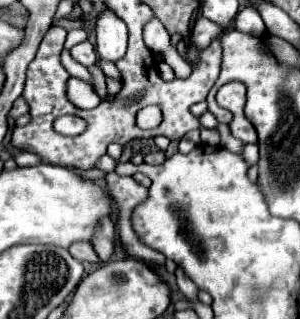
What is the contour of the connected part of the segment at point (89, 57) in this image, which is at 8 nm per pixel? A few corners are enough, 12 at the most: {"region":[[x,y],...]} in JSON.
{"region":[[89,41],[71,49],[71,57],[83,67],[97,61],[97,51]]}

